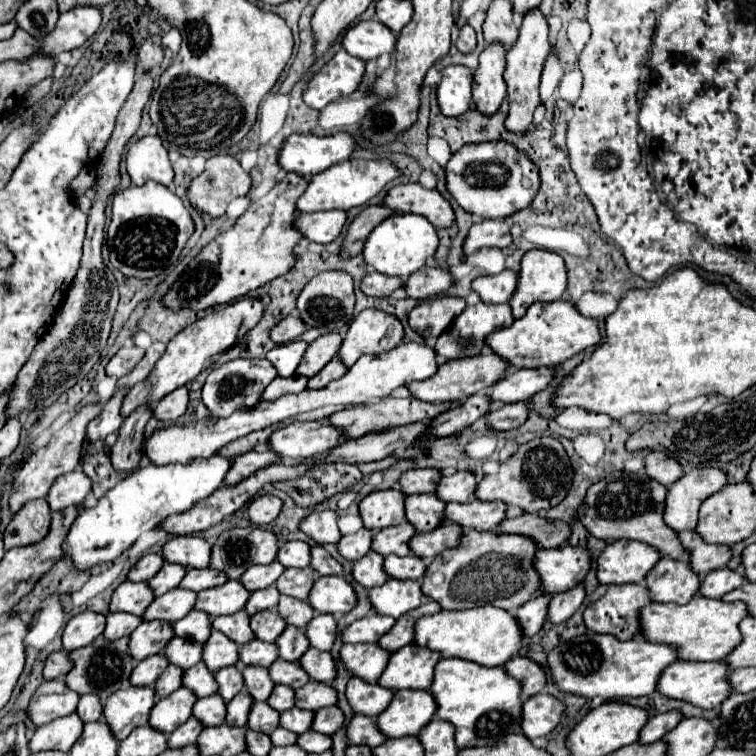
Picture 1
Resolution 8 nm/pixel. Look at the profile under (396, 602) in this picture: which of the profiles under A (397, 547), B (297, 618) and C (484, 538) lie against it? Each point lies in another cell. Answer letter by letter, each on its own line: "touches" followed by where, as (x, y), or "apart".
A: apart
B: apart
C: touches (422, 589)

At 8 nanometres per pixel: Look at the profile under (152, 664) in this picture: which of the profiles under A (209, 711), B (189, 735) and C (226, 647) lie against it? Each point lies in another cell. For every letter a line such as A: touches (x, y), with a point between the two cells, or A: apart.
A: apart
B: apart
C: apart

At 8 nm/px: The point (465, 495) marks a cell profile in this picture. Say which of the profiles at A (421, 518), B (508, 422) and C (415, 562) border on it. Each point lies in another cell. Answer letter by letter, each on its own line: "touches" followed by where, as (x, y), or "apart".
A: touches (440, 497)
B: apart
C: apart

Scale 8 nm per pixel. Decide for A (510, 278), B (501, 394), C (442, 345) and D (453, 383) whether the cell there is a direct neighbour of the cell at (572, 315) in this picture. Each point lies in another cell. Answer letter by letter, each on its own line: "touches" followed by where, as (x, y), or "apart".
A: apart
B: touches (544, 366)
C: touches (497, 329)
D: touches (501, 358)

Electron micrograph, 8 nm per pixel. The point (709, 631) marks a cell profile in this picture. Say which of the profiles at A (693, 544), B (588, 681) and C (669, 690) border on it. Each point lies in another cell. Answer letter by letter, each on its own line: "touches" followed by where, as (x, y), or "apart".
A: apart
B: touches (664, 643)
C: touches (702, 661)

